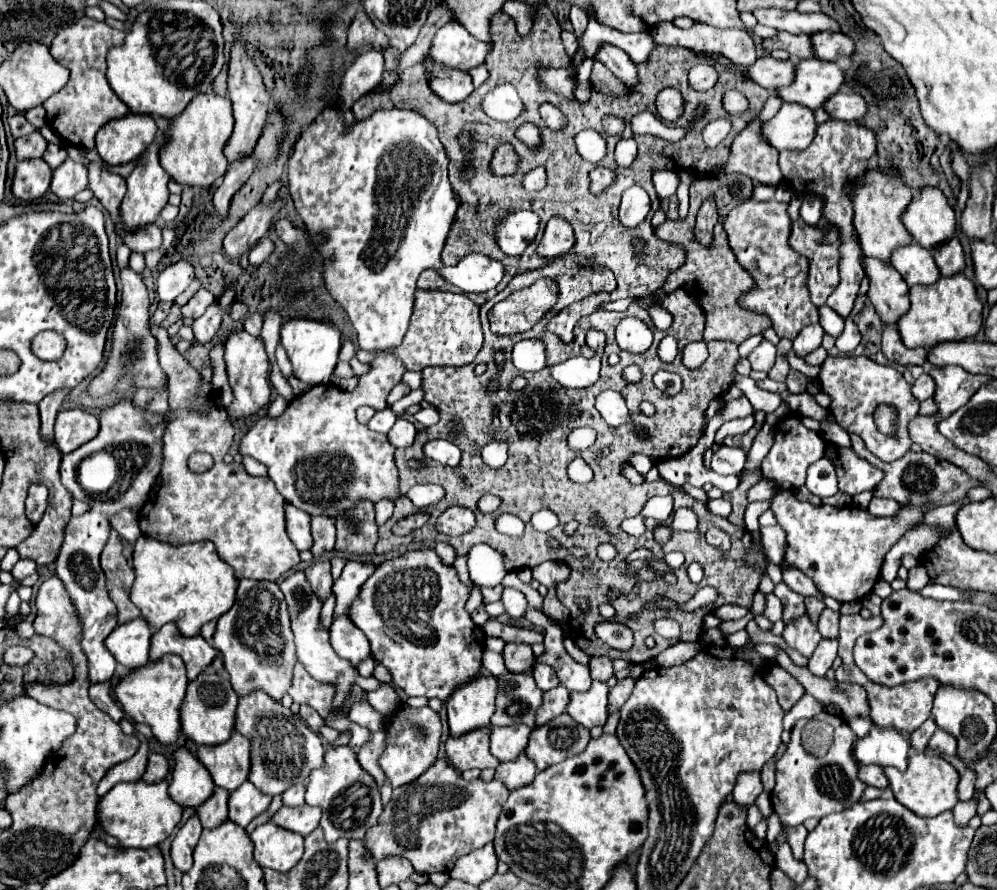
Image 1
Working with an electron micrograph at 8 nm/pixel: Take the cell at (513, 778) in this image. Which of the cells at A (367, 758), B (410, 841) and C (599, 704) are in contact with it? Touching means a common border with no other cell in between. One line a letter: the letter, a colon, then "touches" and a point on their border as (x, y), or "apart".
A: apart
B: touches (503, 783)
C: apart

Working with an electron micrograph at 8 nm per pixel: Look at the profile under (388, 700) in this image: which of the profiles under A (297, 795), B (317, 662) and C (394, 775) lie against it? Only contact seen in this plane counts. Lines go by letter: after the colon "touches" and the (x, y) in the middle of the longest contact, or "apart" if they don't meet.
A: apart
B: touches (375, 688)
C: touches (394, 711)

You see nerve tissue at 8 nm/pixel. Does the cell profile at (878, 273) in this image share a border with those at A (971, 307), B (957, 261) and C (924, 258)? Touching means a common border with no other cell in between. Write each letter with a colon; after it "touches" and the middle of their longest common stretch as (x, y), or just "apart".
A: touches (909, 305)
B: apart
C: touches (899, 273)

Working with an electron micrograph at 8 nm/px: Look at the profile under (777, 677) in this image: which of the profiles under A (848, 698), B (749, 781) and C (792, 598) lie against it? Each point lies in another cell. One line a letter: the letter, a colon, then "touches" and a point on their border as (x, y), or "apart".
A: touches (793, 677)
B: apart
C: apart

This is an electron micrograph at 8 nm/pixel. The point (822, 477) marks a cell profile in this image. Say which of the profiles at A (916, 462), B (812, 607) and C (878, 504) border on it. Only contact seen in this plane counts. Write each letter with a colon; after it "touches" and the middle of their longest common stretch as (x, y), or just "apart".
A: apart
B: apart
C: apart

